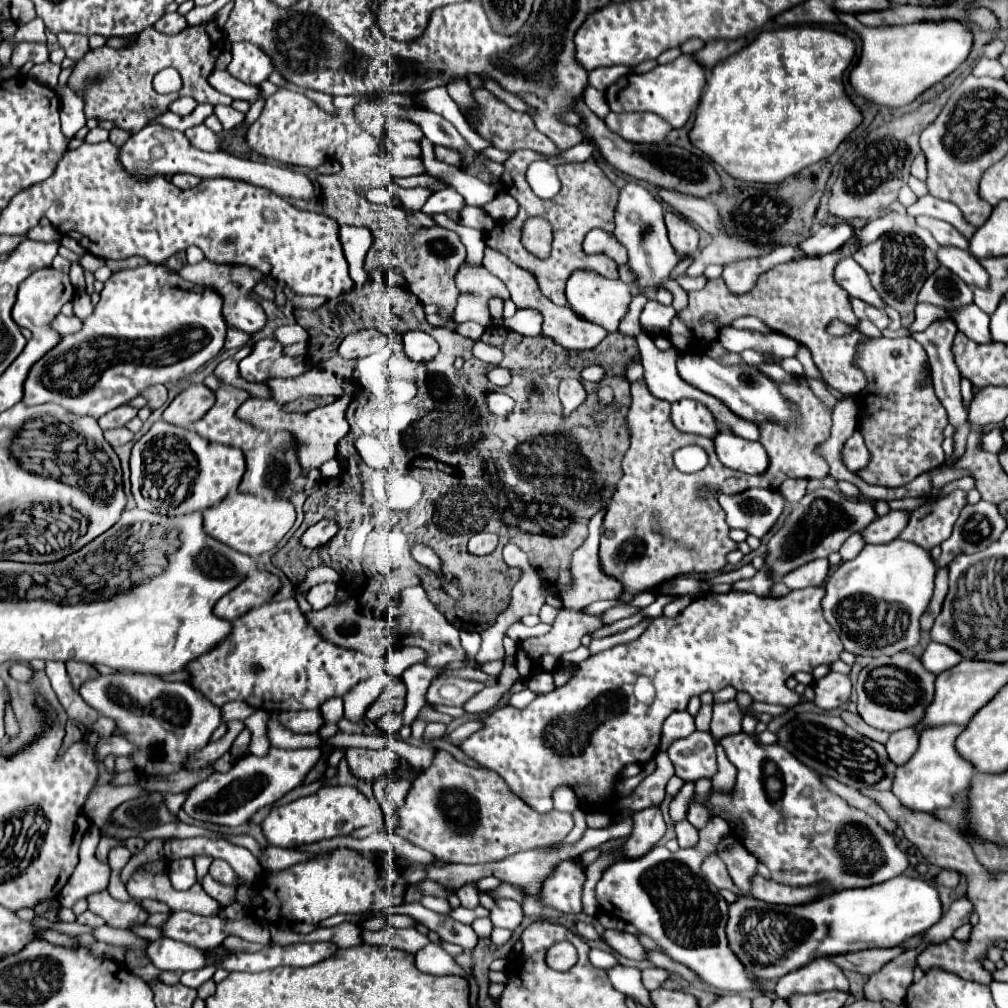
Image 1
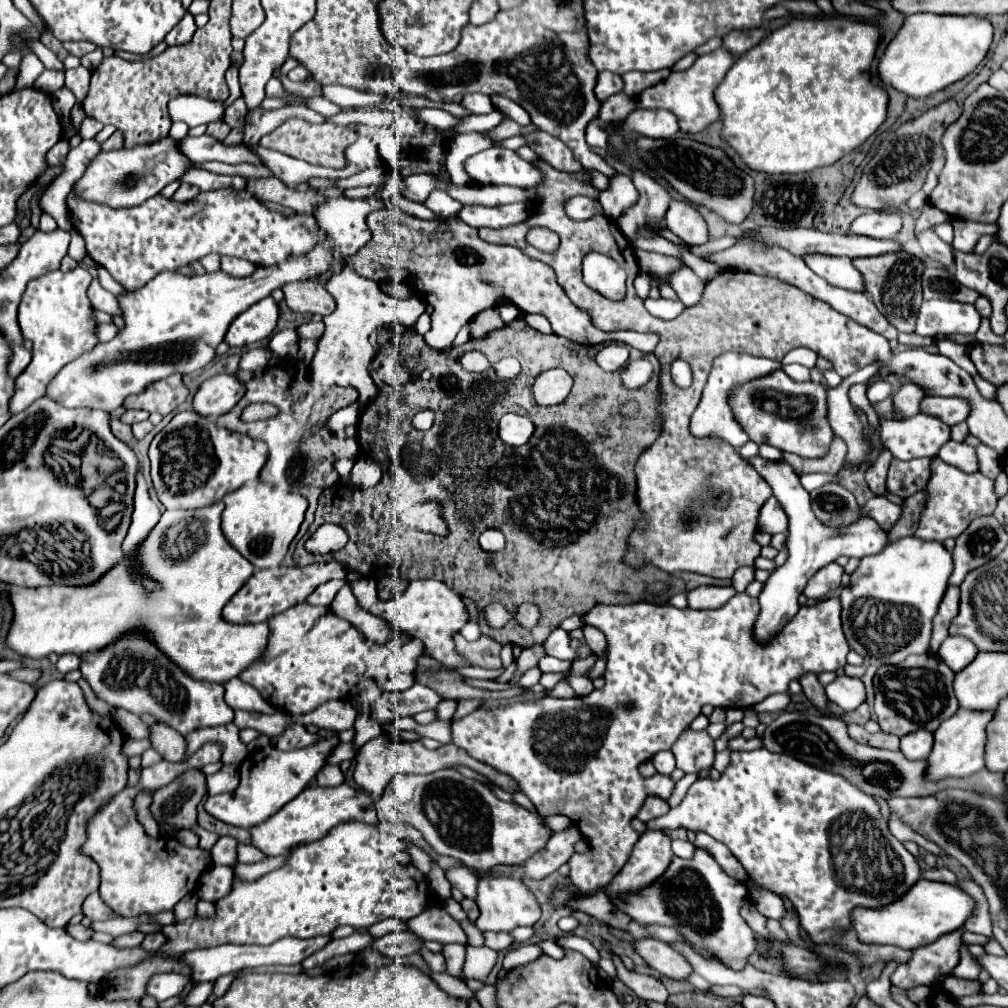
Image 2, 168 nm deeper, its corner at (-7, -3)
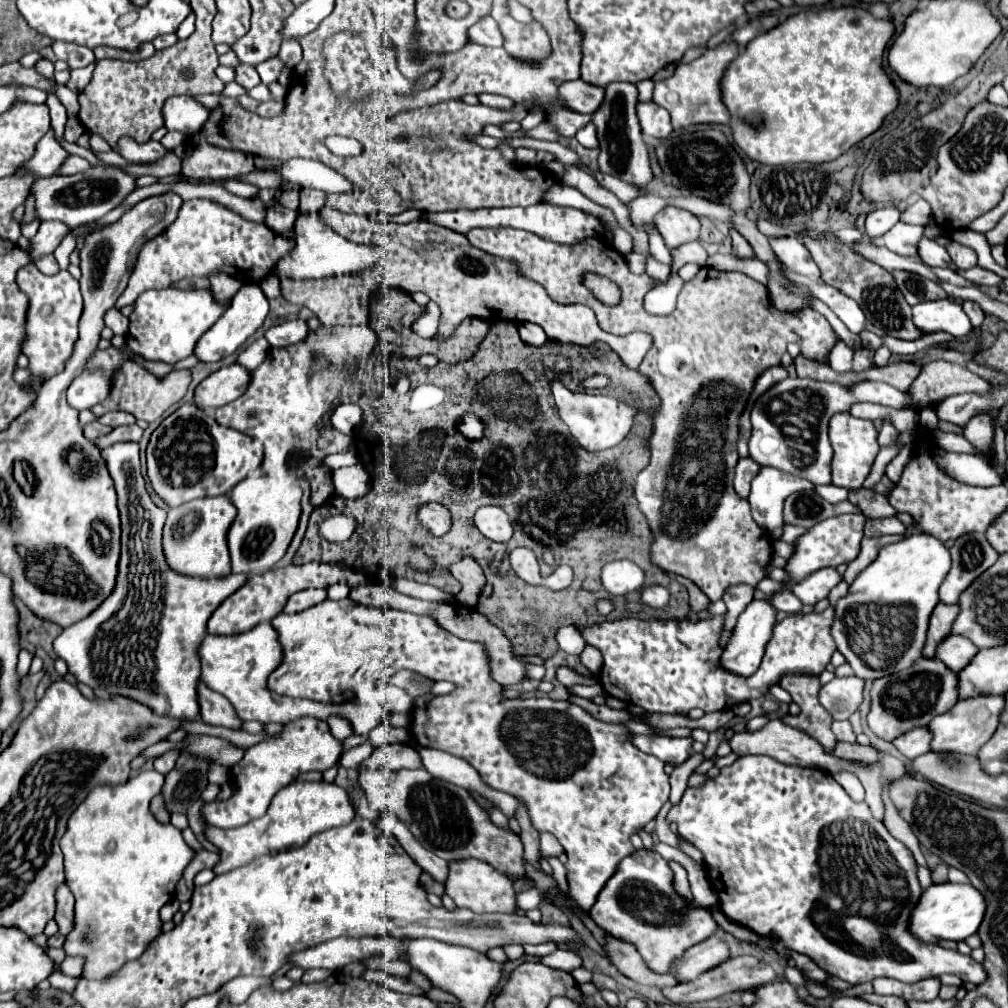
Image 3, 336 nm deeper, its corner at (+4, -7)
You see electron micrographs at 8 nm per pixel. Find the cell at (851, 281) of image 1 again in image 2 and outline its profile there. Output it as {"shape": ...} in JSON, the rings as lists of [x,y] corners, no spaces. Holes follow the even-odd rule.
{"shape":[[[807,254],[803,256],[805,264],[823,280],[845,290],[863,290],[863,280],[859,270],[853,268],[851,258],[845,256],[825,256],[825,254]]]}

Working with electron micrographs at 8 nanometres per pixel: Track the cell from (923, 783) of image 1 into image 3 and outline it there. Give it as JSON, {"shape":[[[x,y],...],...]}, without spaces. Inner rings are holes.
{"shape":[[[978,696],[960,700],[948,712],[936,716],[928,730],[932,732],[930,750],[932,752],[960,752],[968,756],[976,756],[982,744],[994,734],[998,726],[998,716],[1004,708],[1004,696]]]}

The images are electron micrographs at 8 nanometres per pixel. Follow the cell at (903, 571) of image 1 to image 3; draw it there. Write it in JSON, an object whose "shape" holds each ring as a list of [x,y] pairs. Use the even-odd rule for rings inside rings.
{"shape":[[[914,532],[904,536],[896,544],[888,544],[878,552],[878,558],[856,576],[854,584],[850,586],[848,594],[836,602],[834,608],[834,622],[832,622],[832,638],[838,646],[838,652],[844,654],[846,662],[860,678],[882,678],[894,672],[900,672],[912,666],[914,660],[922,656],[922,646],[926,642],[928,618],[938,604],[938,588],[948,574],[950,568],[950,554],[946,546],[936,540],[934,536]]]}

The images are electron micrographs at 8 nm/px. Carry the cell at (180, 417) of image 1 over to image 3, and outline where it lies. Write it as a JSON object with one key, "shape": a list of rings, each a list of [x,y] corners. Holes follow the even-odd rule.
{"shape":[[[224,366],[202,380],[194,390],[194,404],[206,412],[214,412],[220,406],[226,406],[240,398],[250,382],[250,372],[240,366]]]}

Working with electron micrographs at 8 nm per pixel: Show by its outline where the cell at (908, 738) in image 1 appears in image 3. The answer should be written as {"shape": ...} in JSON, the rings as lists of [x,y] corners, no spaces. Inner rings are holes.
{"shape":[[[914,728],[912,732],[904,732],[904,736],[898,736],[892,744],[908,760],[914,760],[916,756],[930,750],[930,732],[928,732],[928,728]]]}

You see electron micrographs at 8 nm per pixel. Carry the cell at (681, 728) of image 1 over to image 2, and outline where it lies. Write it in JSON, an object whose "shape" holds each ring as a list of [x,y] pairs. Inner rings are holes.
{"shape":[[[667,750],[667,752],[661,752],[661,754],[655,754],[653,756],[653,766],[659,774],[671,774],[675,770],[675,758],[673,754]]]}

